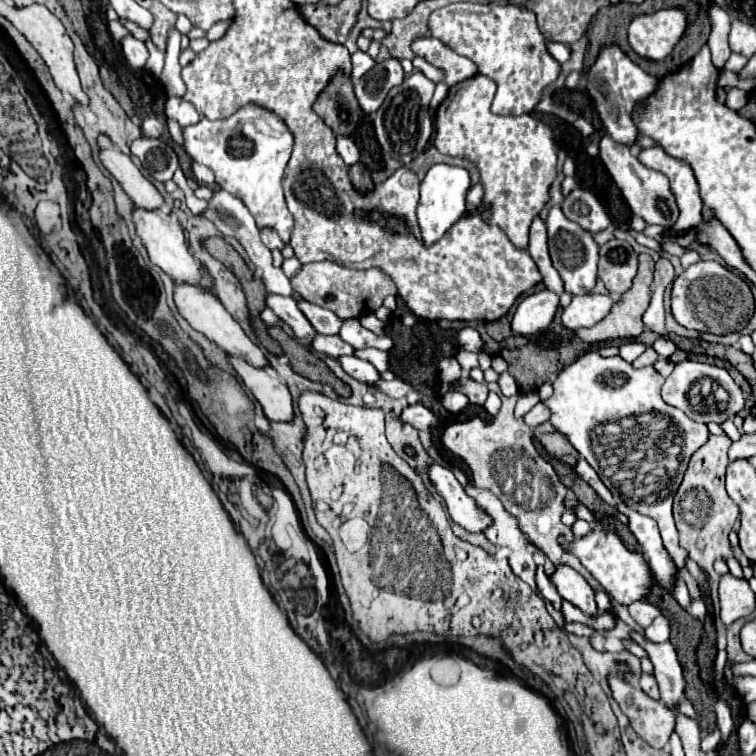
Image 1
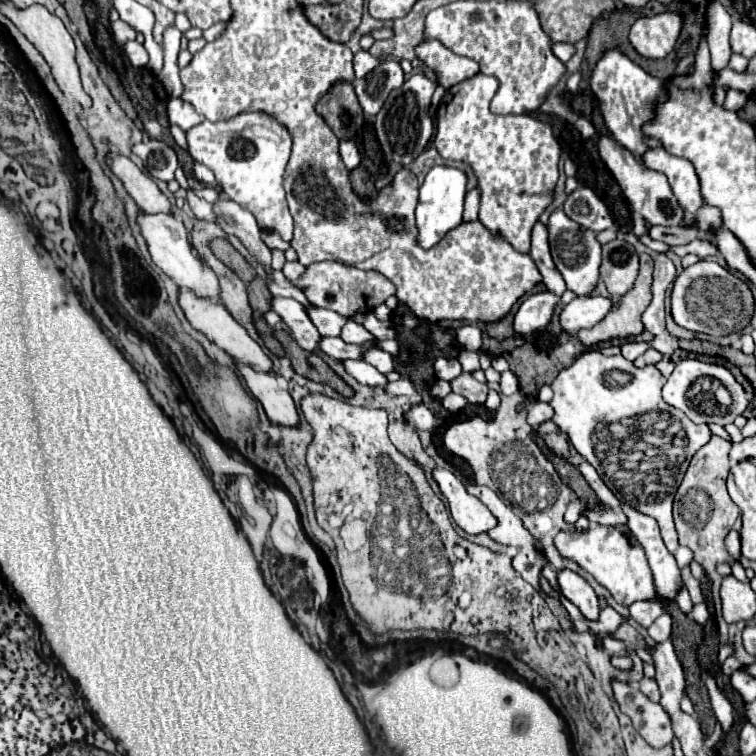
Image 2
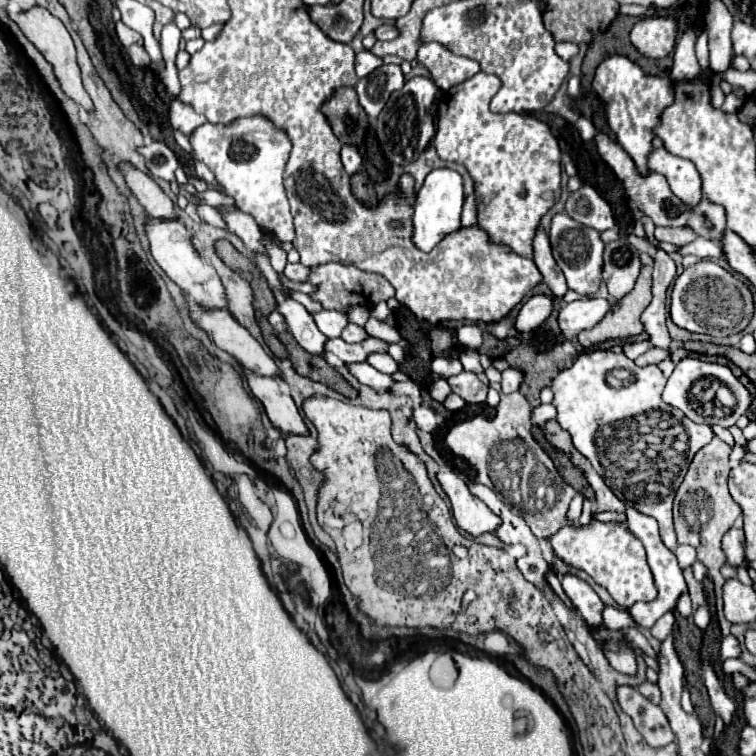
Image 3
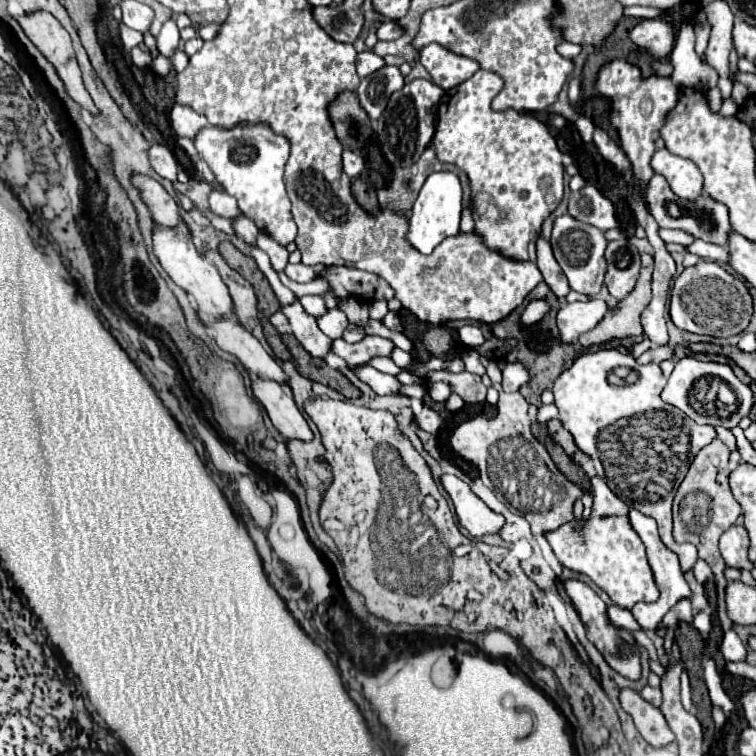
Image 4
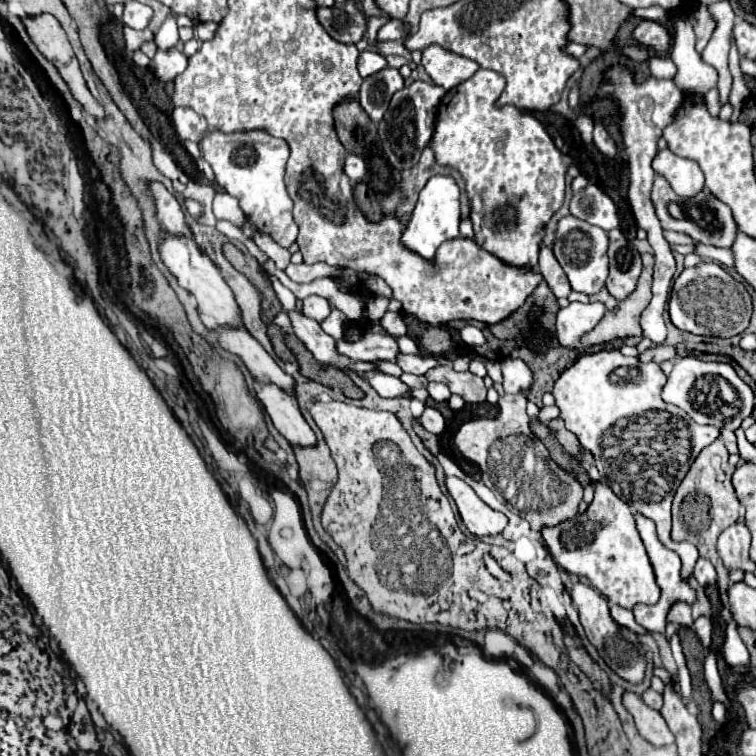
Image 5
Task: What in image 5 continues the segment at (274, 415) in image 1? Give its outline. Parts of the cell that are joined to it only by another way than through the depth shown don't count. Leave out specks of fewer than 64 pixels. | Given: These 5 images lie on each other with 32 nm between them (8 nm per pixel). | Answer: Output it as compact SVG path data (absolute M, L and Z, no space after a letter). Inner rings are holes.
M276 384L256 386L256 398L264 404L272 424L290 444L314 444L316 436L308 422L304 420L296 398L278 388Z

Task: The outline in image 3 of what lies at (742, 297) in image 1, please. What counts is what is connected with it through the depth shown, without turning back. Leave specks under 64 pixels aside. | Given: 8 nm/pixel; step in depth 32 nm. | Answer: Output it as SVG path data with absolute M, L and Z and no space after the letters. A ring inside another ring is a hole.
M700 260L698 264L686 268L674 280L670 300L670 314L676 326L710 336L730 336L742 332L750 324L754 312L752 292L748 286L714 260Z

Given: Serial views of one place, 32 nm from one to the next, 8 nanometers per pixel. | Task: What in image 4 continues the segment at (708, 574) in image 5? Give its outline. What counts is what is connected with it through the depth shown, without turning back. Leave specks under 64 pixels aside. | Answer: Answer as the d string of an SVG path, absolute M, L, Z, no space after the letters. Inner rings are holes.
M698 559L693 567L693 574L698 582L706 582L713 579L713 574L710 574L710 566L704 560Z

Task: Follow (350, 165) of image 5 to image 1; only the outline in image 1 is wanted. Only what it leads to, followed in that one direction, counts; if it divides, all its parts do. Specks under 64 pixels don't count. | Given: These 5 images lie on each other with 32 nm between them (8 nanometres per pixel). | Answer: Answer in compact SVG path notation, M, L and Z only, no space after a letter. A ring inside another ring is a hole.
M336 136L336 150L348 166L358 162L358 148L350 136Z

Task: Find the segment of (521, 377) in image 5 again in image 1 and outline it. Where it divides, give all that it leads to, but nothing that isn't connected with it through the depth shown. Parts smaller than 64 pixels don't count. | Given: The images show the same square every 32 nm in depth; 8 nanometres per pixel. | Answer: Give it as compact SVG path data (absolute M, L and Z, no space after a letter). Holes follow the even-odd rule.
M508 372L500 374L498 384L500 384L500 390L502 390L502 394L504 394L504 396L516 396L516 394L518 394L518 386L516 386L514 378L512 378Z

